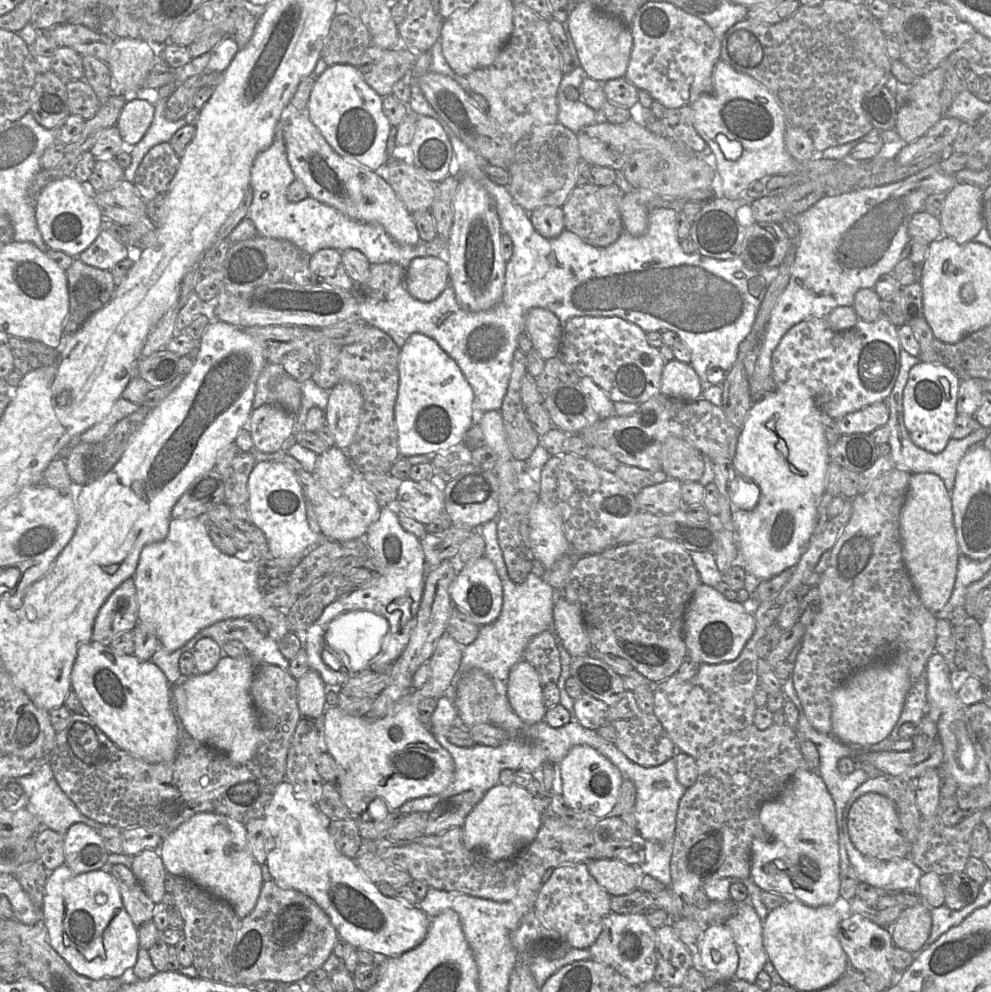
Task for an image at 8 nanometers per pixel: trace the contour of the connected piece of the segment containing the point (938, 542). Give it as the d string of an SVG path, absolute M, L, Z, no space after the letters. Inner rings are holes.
M914 473L900 513L902 556L924 606L933 613L949 600L957 574L960 548L954 526L951 494L933 473Z

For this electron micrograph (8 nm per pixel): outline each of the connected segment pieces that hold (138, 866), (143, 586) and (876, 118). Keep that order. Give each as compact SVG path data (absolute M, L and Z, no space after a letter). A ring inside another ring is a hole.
M162 844L154 850L144 850L133 857L131 870L148 897L159 904L166 893L167 870L162 861Z
M206 513L194 518L171 518L169 522L168 534L165 539L159 542L147 544L143 547L140 553L137 568L133 575L138 601L138 622L150 630L158 638L159 645L168 651L175 651L184 646L201 629L208 627L215 622L232 618L250 618L254 615L260 616L264 619L268 627L268 635L274 640L279 641L281 638L291 632L287 620L287 614L284 609L273 607L265 601L263 590L260 589L257 584L258 567L255 559L245 561L236 557L235 555L227 555L221 552L212 542L207 531L206 522L210 522Z
M875 87L862 100L865 115L879 131L893 130L899 108L896 96L887 87Z

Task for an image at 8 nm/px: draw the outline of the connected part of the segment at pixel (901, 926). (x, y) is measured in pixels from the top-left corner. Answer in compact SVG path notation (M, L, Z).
M924 903L906 907L898 918L889 925L896 947L916 952L930 935L932 918L929 907Z

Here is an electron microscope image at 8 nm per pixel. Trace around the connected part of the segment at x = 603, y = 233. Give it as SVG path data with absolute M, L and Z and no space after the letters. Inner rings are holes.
M614 183L608 186L586 184L576 186L562 207L565 229L596 247L607 247L614 243L624 226L621 216L623 192Z

